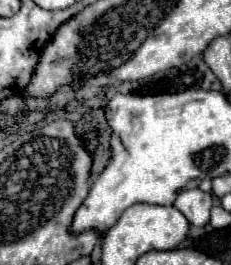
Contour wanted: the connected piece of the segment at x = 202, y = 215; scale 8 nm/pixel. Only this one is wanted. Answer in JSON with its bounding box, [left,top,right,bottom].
[174,188,214,226]

